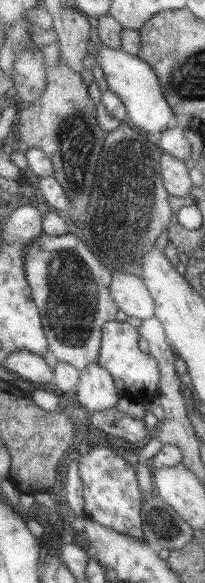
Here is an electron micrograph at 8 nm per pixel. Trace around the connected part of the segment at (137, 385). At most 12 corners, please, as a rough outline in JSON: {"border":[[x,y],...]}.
{"border":[[128,322],[102,326],[97,364],[149,410],[158,402],[156,359]]}

